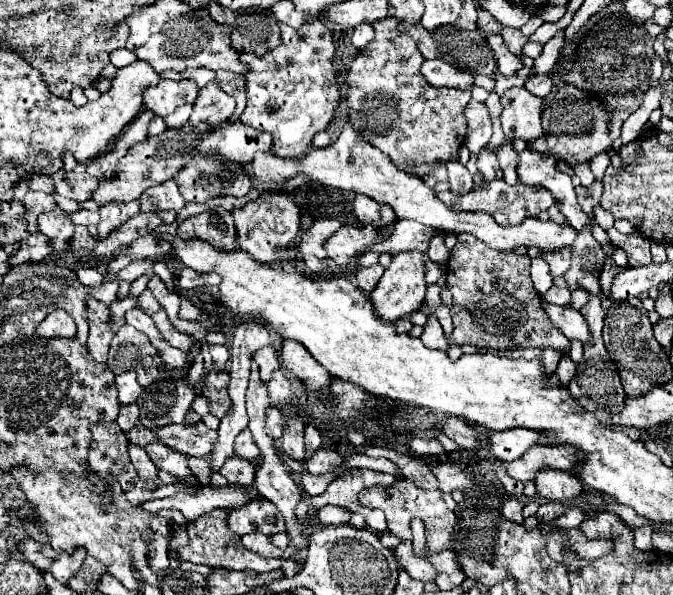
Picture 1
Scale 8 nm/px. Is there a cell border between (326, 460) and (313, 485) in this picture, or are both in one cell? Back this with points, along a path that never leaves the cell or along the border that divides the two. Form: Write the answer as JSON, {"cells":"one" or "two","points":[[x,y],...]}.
{"cells":"two","points":[[305,471],[317,476],[335,472]]}

